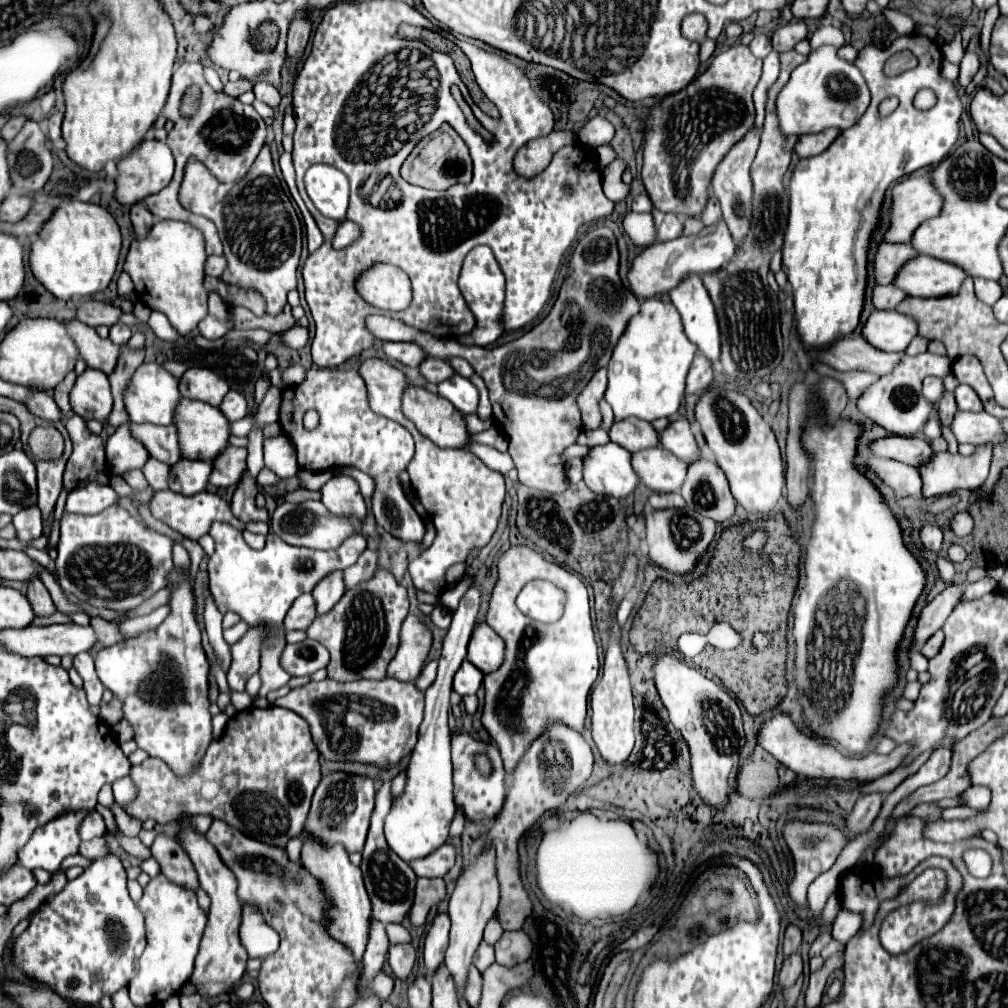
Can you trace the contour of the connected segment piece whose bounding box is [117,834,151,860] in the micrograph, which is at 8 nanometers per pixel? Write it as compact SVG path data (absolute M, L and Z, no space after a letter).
M121 834L121 836L117 836L117 840L119 840L121 848L123 848L127 854L131 854L131 856L135 856L135 858L139 858L139 860L147 860L147 858L151 858L149 848L143 846L139 838L127 838L127 836Z

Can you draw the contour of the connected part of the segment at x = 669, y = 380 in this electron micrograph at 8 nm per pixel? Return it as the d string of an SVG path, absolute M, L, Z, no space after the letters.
M657 298L643 300L641 312L629 320L607 366L609 386L605 400L611 404L615 418L635 416L641 420L655 420L661 416L673 416L681 406L685 378L695 352L697 346L685 336L679 312L671 302Z

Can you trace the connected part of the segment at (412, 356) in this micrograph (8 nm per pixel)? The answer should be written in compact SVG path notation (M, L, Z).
M383 342L383 350L389 358L399 360L407 366L419 366L421 360L425 360L425 352L421 352L421 348L417 348L417 344L409 344L409 342Z

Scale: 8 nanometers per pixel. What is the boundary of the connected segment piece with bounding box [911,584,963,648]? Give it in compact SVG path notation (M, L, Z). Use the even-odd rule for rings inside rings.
M951 584L951 586L947 586L947 590L943 590L941 594L937 594L919 612L917 626L913 630L911 648L915 648L917 644L923 644L935 630L939 630L943 626L943 622L947 620L947 616L951 614L951 610L959 604L961 594L963 594L963 586L961 584Z

